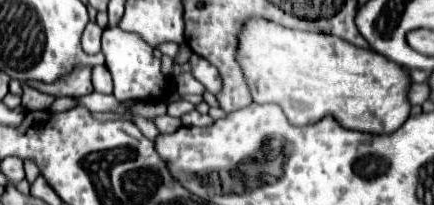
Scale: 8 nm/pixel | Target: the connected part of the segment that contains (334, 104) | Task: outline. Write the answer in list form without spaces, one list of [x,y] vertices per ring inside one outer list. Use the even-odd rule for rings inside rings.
[[[251,17],[239,31],[235,59],[243,69],[253,101],[279,103],[291,125],[311,125],[331,115],[347,129],[393,133],[411,111],[409,69],[373,49],[355,47],[335,35],[295,31]]]

